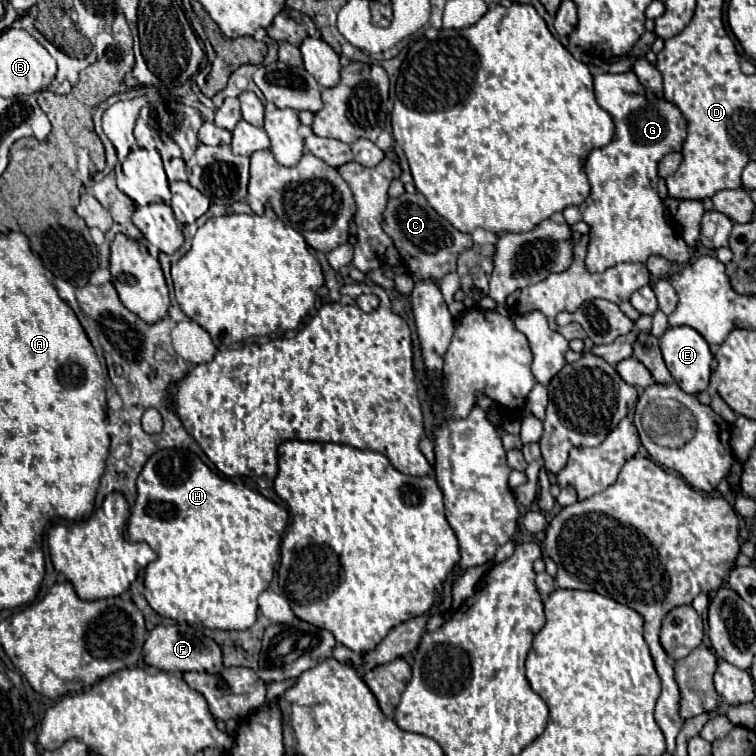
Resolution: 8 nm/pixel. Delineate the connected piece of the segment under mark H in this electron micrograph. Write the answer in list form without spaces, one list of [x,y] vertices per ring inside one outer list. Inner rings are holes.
[[[159,450],[159,452],[155,452],[147,460],[147,464],[143,466],[143,470],[137,478],[137,500],[131,508],[131,516],[129,516],[129,524],[127,524],[129,538],[135,540],[135,542],[147,542],[153,548],[153,552],[157,554],[157,560],[151,562],[145,568],[143,596],[147,598],[149,606],[157,614],[161,614],[165,618],[173,618],[177,622],[201,624],[201,626],[219,628],[219,630],[247,630],[247,628],[251,628],[257,620],[257,598],[263,590],[267,590],[267,586],[271,584],[271,580],[275,576],[275,564],[280,560],[281,534],[287,526],[287,520],[289,520],[289,512],[285,508],[281,508],[275,502],[267,500],[257,490],[251,490],[242,482],[234,482],[219,476],[207,464],[203,464],[197,454],[193,454],[189,450]]]

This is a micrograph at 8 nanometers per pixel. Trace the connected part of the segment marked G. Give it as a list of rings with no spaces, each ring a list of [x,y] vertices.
[[[633,72],[597,74],[595,76],[595,98],[597,98],[597,104],[605,112],[609,112],[609,116],[613,118],[615,136],[607,146],[591,150],[587,156],[587,162],[585,162],[585,174],[587,174],[591,192],[589,192],[589,198],[579,206],[579,210],[581,210],[583,222],[587,222],[591,226],[591,232],[589,232],[591,242],[589,242],[587,260],[585,260],[589,272],[603,272],[621,262],[645,262],[651,254],[665,256],[677,264],[687,262],[691,256],[695,256],[695,250],[683,242],[677,226],[671,224],[663,216],[665,206],[657,194],[659,160],[669,152],[681,150],[683,140],[687,136],[687,122],[683,120],[681,112],[671,102],[667,102],[665,98],[655,98],[655,96],[647,94]]]

